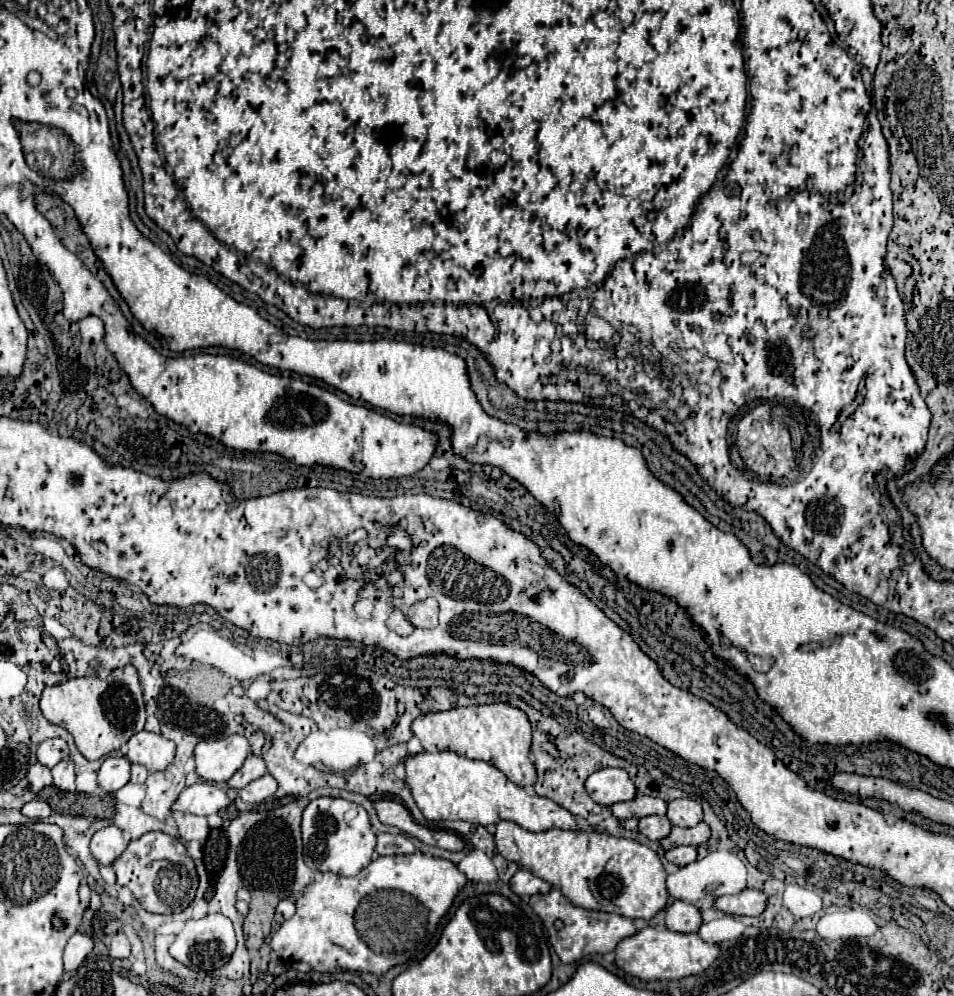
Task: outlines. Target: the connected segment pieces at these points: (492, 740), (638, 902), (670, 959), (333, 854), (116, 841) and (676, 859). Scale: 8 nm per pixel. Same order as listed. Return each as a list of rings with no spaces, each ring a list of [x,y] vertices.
[[[508,702],[454,706],[444,712],[426,712],[412,722],[412,732],[428,752],[450,748],[466,758],[484,760],[496,766],[518,786],[532,786],[536,782],[536,770],[528,758],[532,740],[530,720],[520,708]]]
[[[502,820],[496,824],[494,842],[506,860],[548,880],[576,906],[650,920],[668,902],[666,872],[658,854],[632,838],[616,838],[600,830],[530,832],[516,822]]]
[[[652,926],[642,928],[630,938],[624,938],[618,948],[616,948],[616,964],[642,980],[680,980],[684,976],[700,974],[716,958],[720,956],[720,946],[702,940],[698,934],[682,934],[682,932],[672,932],[668,928],[656,930]]]
[[[322,796],[312,800],[302,814],[302,842],[304,862],[312,870],[334,872],[342,876],[356,876],[372,860],[376,846],[376,834],[372,832],[370,818],[360,804],[344,798]]]
[[[114,824],[100,828],[90,842],[90,850],[92,856],[96,858],[98,864],[112,864],[124,850],[126,850],[128,842],[122,836],[122,830]]]
[[[676,846],[672,850],[666,852],[666,858],[672,862],[672,864],[678,864],[678,866],[688,866],[696,860],[698,852],[694,846]]]

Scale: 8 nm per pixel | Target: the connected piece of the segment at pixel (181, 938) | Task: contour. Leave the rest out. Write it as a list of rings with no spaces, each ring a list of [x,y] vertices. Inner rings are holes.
[[[208,914],[200,920],[188,920],[184,930],[176,936],[174,944],[170,946],[170,954],[194,970],[214,970],[226,964],[236,948],[236,936],[232,922],[222,914]]]

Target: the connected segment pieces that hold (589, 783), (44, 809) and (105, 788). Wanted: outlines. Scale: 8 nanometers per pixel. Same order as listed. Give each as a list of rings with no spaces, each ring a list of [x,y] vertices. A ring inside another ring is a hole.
[[[602,768],[586,780],[586,790],[594,802],[612,806],[636,796],[636,786],[624,768]]]
[[[32,800],[32,802],[22,806],[22,814],[28,816],[28,818],[44,820],[44,818],[48,818],[52,814],[52,810],[50,810],[50,806],[44,800]]]
[[[126,756],[104,758],[98,770],[98,784],[102,792],[116,792],[130,780],[130,762]]]

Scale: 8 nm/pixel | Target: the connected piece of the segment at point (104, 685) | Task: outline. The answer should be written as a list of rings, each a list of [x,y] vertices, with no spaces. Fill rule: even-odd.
[[[132,664],[114,668],[106,678],[92,674],[48,686],[42,692],[40,708],[46,720],[66,728],[74,736],[78,750],[88,760],[100,760],[102,756],[120,750],[120,746],[128,742],[134,732],[144,730],[146,722],[138,672]]]

